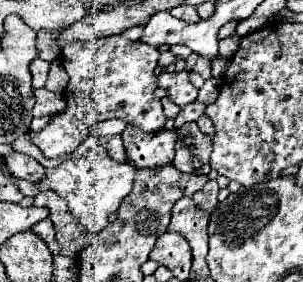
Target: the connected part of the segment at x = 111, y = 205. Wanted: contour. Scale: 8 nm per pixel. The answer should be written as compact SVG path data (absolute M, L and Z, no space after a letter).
M92 147L76 161L64 161L54 169L46 169L44 179L38 183L40 189L52 189L62 199L66 199L70 213L86 227L88 233L98 235L112 213L118 211L124 197L130 193L134 181L134 165L116 163L100 147Z

